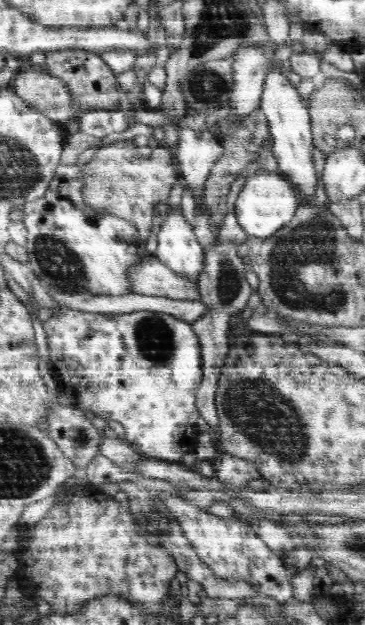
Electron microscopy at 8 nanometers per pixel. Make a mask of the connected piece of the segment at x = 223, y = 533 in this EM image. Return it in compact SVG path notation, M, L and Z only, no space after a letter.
M169 492L154 493L154 495L159 502L163 502L171 509L192 548L196 550L200 559L209 565L216 580L246 582L256 588L257 594L276 600L279 607L289 598L295 598L291 583L294 573L283 563L283 557L271 550L261 537L253 532L248 521L236 517L217 518Z

